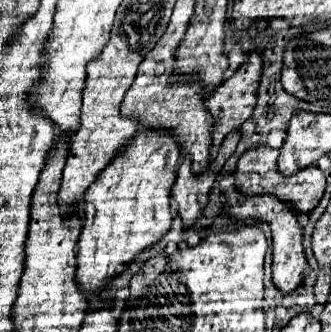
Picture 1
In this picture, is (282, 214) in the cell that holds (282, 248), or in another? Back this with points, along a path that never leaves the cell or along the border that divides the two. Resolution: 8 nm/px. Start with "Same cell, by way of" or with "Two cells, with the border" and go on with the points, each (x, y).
Same cell, by way of (283, 231)

